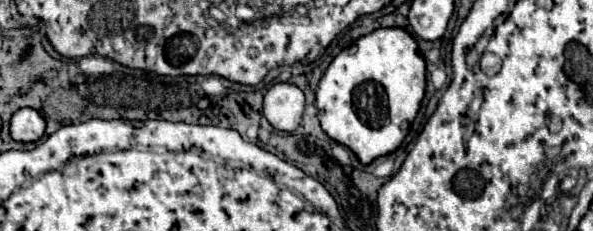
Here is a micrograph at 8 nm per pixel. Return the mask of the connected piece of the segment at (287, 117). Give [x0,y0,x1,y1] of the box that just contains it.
[263,83,305,131]

